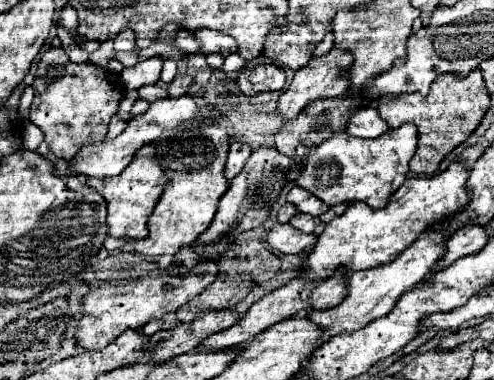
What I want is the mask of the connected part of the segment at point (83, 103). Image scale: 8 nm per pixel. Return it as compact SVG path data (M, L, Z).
M52 48L40 58L32 88L34 100L30 108L30 122L42 130L50 150L58 158L68 160L74 158L82 144L106 138L110 116L118 110L124 96L124 84L118 74L88 62L72 64L62 48Z

